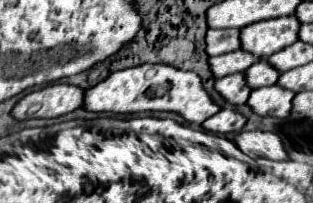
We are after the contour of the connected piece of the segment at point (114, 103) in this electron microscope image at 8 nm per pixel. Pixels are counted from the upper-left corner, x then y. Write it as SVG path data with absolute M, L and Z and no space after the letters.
M139 65L123 71L111 73L105 81L85 91L83 109L93 113L145 113L145 111L171 111L181 115L189 123L201 125L205 119L213 117L219 107L203 91L199 75L193 71L181 71L171 65Z

